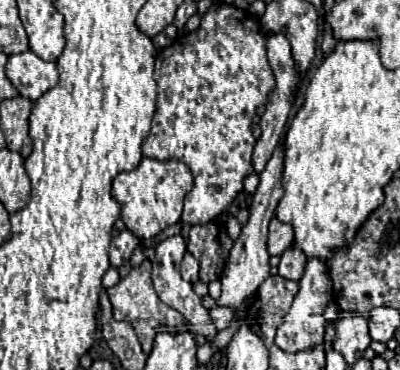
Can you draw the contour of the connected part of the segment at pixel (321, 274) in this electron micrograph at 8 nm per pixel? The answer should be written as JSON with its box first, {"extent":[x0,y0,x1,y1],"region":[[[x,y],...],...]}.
{"extent":[276,259,330,353],"region":[[[308,259],[306,263],[306,271],[304,277],[300,279],[300,291],[294,297],[294,303],[290,307],[290,311],[284,317],[284,323],[280,325],[278,333],[276,333],[276,345],[284,351],[296,353],[296,351],[304,351],[304,349],[312,349],[318,343],[324,343],[324,307],[330,301],[330,277],[328,277],[328,267],[324,261],[320,259]]]}

